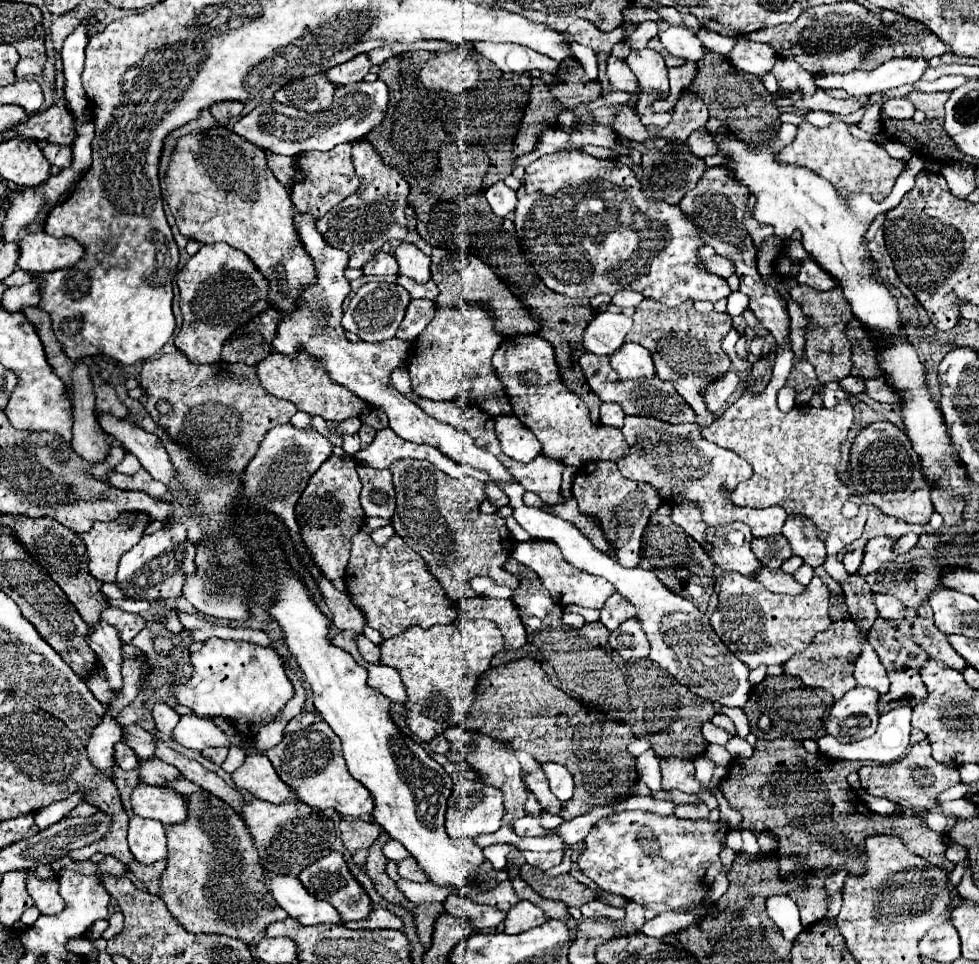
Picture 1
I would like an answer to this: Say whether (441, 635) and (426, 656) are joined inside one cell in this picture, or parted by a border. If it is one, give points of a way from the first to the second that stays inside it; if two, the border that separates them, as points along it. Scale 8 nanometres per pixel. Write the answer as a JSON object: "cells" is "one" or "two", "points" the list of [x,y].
{"cells":"one","points":[[437,649]]}

